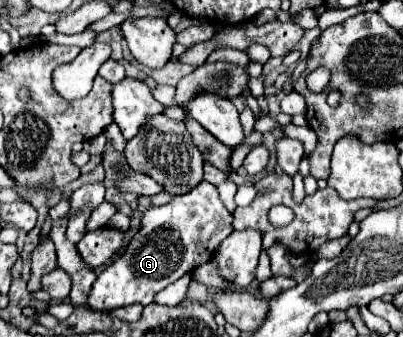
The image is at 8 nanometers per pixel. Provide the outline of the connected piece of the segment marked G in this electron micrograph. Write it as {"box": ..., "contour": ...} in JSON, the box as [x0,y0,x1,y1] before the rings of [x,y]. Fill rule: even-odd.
{"box":[87,180,233,312],"contour":[[[203,180],[191,192],[175,196],[165,206],[149,208],[143,216],[141,230],[131,238],[123,256],[97,276],[87,296],[87,306],[91,310],[109,312],[131,304],[153,304],[155,296],[163,288],[211,260],[219,242],[233,232],[231,220],[233,216],[223,206],[217,186],[211,186],[207,180]]]}

